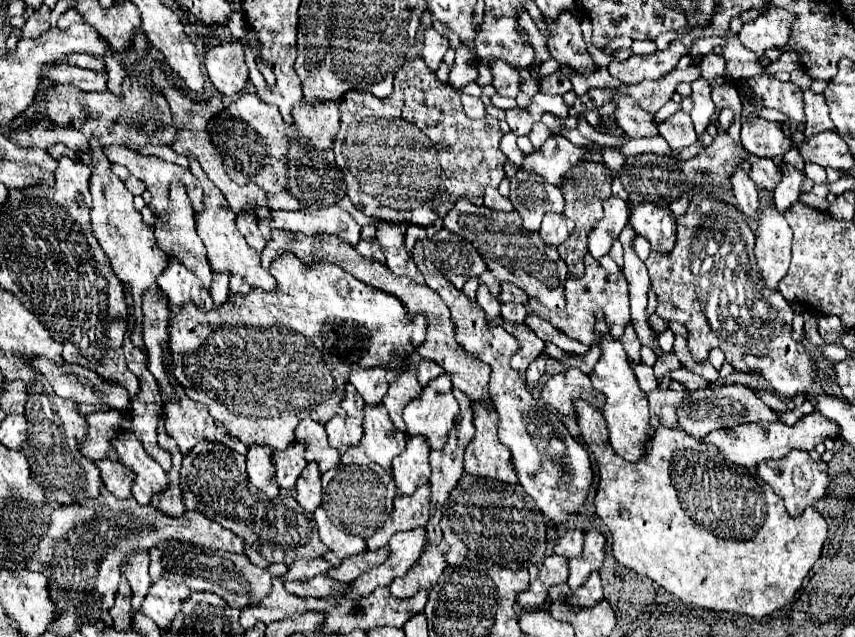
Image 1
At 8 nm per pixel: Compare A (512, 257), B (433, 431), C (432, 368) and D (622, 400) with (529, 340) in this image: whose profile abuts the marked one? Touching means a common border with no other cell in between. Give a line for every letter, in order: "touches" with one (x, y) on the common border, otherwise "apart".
A: apart
B: apart
C: apart
D: apart

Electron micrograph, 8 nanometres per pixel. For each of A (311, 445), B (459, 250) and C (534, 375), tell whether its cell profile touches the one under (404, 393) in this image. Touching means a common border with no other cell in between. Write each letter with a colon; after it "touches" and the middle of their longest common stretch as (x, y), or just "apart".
A: apart
B: apart
C: apart

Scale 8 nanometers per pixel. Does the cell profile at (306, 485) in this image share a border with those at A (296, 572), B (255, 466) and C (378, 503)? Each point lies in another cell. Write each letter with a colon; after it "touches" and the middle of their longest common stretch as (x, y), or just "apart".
A: apart
B: apart
C: touches (321, 489)

